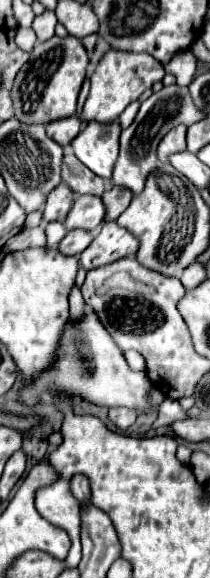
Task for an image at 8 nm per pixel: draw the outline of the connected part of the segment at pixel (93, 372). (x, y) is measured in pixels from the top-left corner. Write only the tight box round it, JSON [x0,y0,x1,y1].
[20,313,154,413]

